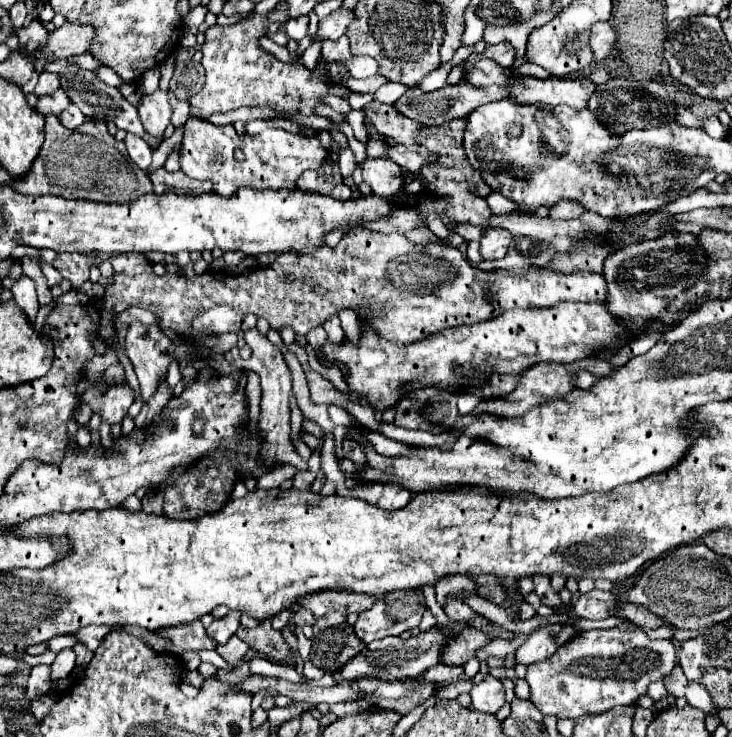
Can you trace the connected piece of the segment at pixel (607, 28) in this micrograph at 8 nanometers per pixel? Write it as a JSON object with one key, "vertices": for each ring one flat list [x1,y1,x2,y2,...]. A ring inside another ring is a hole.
{"vertices":[[596,22,592,26,592,34,590,34,590,46,594,50,596,60,604,60,616,44,616,30,610,22]]}

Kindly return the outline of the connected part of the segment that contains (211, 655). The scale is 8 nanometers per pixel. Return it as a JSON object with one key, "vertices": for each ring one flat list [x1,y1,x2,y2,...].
{"vertices":[[201,650,198,652,200,658,204,662,210,662,218,669,232,670,232,666,228,665,227,662,214,650]]}

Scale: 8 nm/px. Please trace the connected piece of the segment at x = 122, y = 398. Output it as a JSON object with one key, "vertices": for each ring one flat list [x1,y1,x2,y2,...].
{"vertices":[[124,384,124,386,112,386,106,394,96,399,90,395,90,389,88,389,82,395,82,400,92,408,92,412,98,412,104,422,114,426,114,424,122,424,130,404,134,402,134,396,132,396,132,390]]}

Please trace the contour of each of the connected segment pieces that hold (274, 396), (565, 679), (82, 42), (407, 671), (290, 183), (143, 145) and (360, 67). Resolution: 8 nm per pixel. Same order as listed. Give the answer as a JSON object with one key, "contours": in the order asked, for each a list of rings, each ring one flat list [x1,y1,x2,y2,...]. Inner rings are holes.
{"contours":[[[250,330,244,334,246,344,252,348,252,358,243,360,235,359,232,363,225,361,223,355,215,355,209,360,209,366,218,374,231,374,235,368,240,370,252,370,260,376,262,388,260,403,260,424,258,430,262,430,262,442,266,442,266,458,282,458,282,464,294,464,298,470,306,470,306,462,298,456,294,444,290,442,290,392,292,392,292,376,290,368,280,352,280,348,272,346,264,336,258,334,258,330]],[[624,618,614,628,578,632,550,660,528,666,526,680,532,690,532,702,542,714,576,720,586,714,604,714,616,706,636,704,638,698,648,694,650,682,664,680,676,664,674,640,652,640,638,624]],[[66,22,62,28,50,32,48,44,44,48,44,54,40,54,36,60,38,72,42,72,42,64,48,60,58,60,58,58,72,58,88,52,94,40,94,26,90,24,70,24]],[[462,620,462,622,456,622,452,626,436,624,430,630,420,632,418,636,410,636,408,640,402,640,400,636,386,636,382,640,374,640,358,656,354,656,344,668,340,668,332,676,336,678,336,682,360,678,360,676,374,676,374,678,382,678,382,680,420,676,424,670,428,670,430,666,440,662,442,646,446,646,446,642,450,642,450,638,456,638,456,634,460,634,464,628,470,628,470,622]],[[190,116,184,126,184,140,180,148,180,170,200,182,212,182,214,192,220,196,234,194,240,186,248,188,296,188,296,180,306,170,316,170,326,162,326,148,320,140,288,132,284,128,268,128,260,134,242,138,232,124,216,126,208,120],[242,148,244,158,236,158,234,150]],[[128,134,124,138,126,142,126,148,128,148,128,154,130,154,130,160,140,166,142,170,148,170,150,162,152,162,152,150,150,150,150,144,142,138,138,138,136,134]],[[354,56,350,62,346,62,346,68,354,78,370,78,378,72,378,62,370,56]]]}

